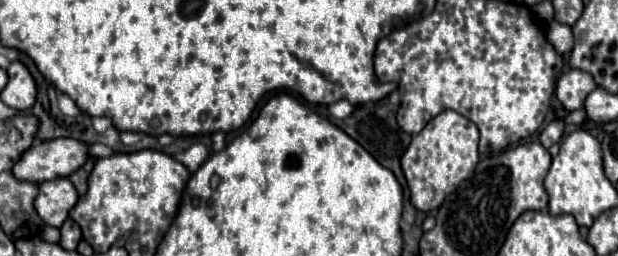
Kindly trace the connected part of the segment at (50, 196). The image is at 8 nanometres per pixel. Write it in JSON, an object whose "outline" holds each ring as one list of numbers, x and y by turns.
{"outline":[[60,177,60,179,44,181,38,185,34,209,46,225,60,227,66,221,68,211,76,205,76,201,78,201,78,193,72,187,70,179]]}

